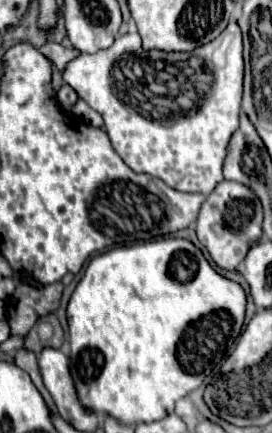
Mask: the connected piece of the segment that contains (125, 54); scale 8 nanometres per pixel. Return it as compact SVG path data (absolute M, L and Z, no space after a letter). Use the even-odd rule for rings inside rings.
M230 20L226 30L216 40L192 52L146 52L142 50L140 34L128 32L124 36L118 36L114 44L106 50L76 56L62 72L62 80L76 90L78 98L82 98L104 118L104 126L114 150L134 172L160 178L178 192L200 192L206 196L216 188L216 184L224 180L222 162L226 156L228 140L232 132L238 130L242 78L242 30L236 20ZM118 64L124 66L126 86L122 86L116 78L114 66Z

